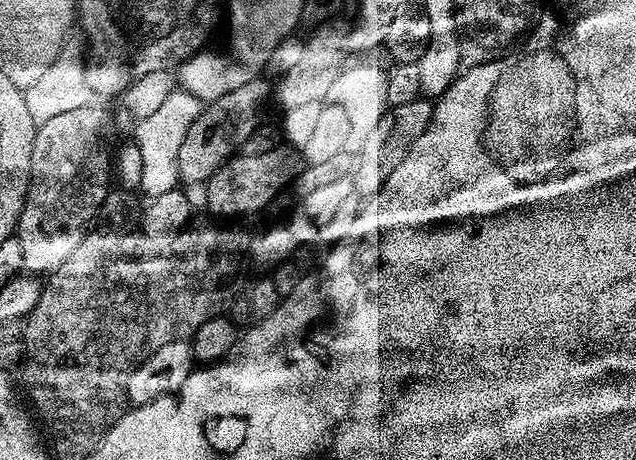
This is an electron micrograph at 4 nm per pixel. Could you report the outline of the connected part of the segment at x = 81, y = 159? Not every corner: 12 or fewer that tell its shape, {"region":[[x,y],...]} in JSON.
{"region":[[114,119],[37,124],[16,228],[27,272],[72,257],[112,190]]}

